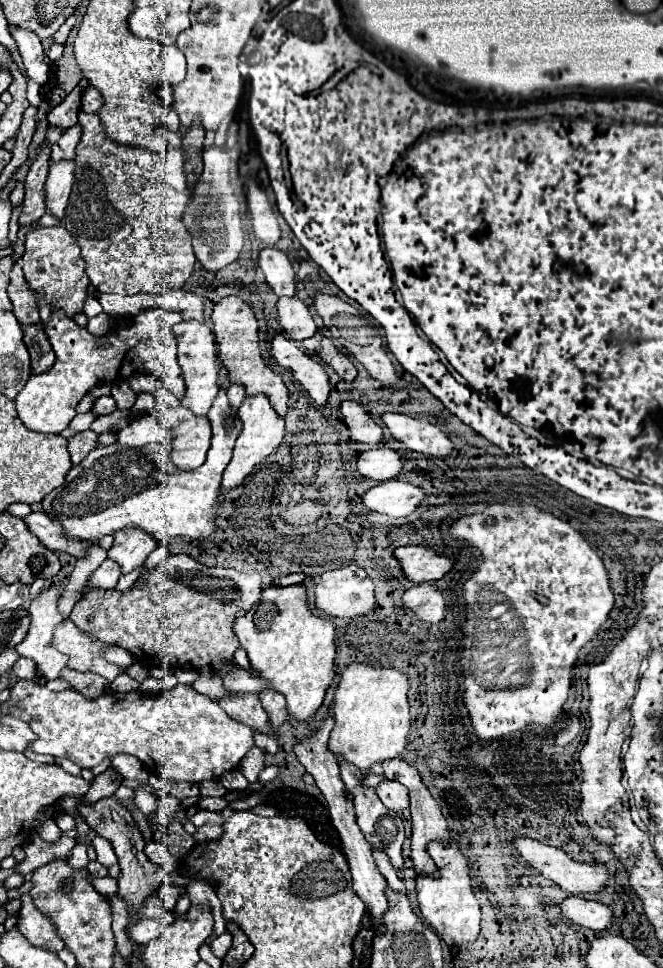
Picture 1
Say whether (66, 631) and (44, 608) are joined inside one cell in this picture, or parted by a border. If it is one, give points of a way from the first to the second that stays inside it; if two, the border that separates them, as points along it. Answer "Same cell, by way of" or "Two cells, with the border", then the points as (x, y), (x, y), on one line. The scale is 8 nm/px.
Two cells, with the border (64, 619), (57, 626), (52, 643), (59, 652), (66, 654), (66, 665)

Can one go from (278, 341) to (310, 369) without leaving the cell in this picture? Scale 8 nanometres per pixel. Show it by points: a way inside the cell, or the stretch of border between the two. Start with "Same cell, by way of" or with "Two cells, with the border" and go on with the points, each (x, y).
Same cell, by way of (297, 353)

